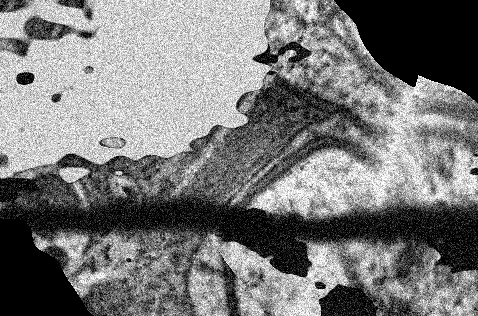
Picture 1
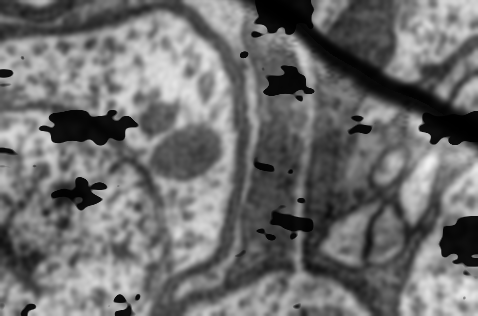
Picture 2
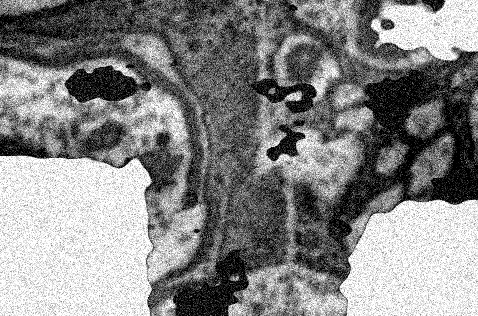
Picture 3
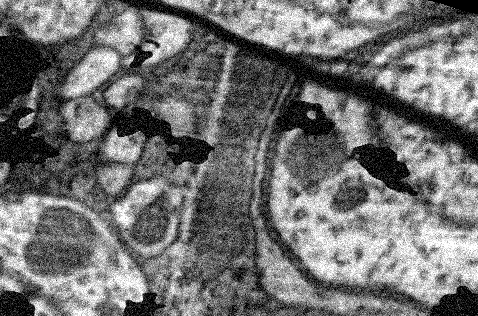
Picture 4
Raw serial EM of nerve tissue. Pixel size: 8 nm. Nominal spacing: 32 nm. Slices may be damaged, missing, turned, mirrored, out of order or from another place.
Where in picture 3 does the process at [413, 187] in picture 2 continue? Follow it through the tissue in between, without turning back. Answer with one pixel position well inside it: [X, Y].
[432, 166]

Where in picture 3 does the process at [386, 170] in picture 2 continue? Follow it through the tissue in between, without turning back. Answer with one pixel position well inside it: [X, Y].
[392, 158]

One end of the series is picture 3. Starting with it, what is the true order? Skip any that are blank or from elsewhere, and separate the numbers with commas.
3, 4, 1, 2

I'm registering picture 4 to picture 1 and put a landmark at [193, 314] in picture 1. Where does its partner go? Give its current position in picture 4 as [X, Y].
[276, 306]

